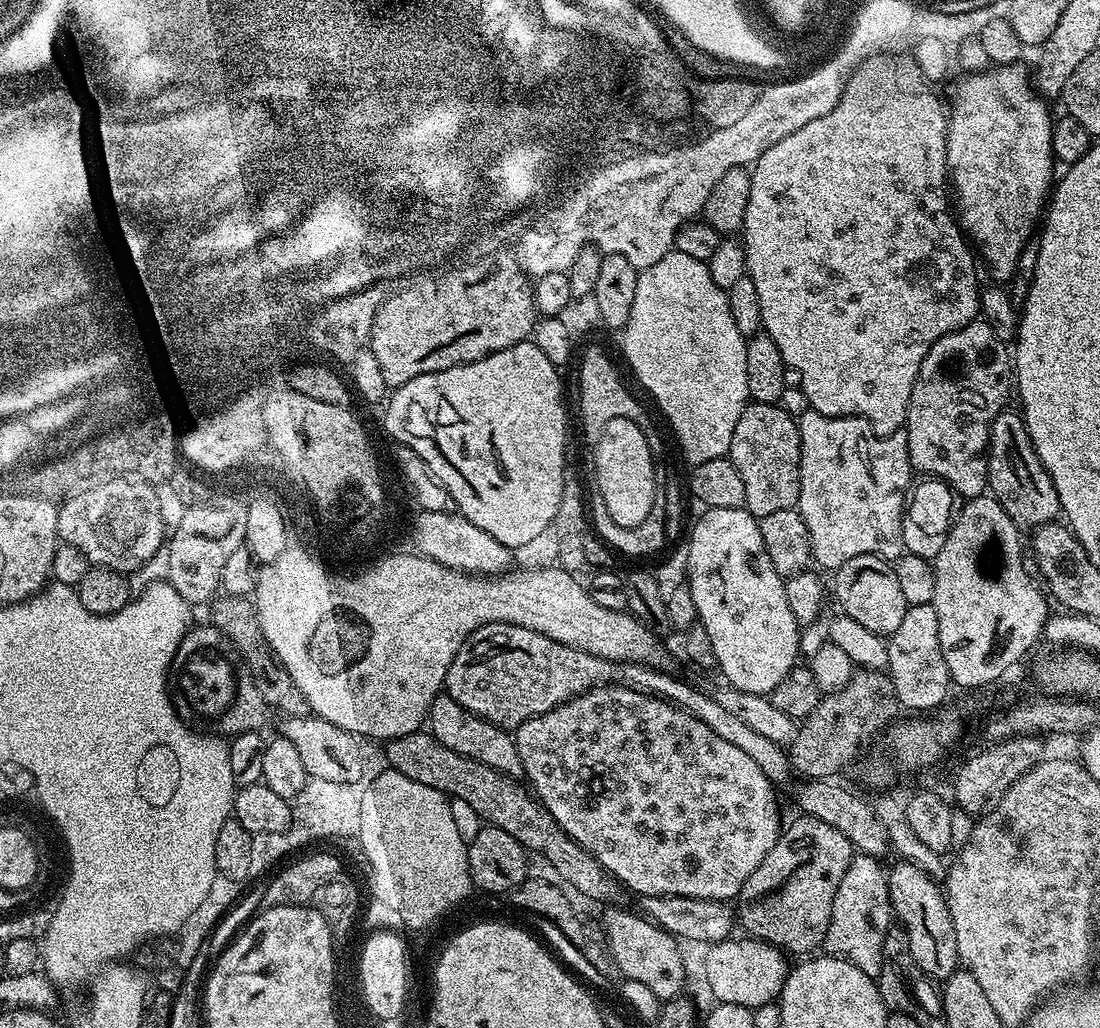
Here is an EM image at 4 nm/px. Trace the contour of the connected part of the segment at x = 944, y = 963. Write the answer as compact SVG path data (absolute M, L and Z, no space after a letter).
M901 859L893 868L887 869L890 902L899 927L910 938L908 955L913 965L917 964L937 982L948 980L961 967L958 942L954 938L954 922L950 918L946 892L926 870L906 859Z

